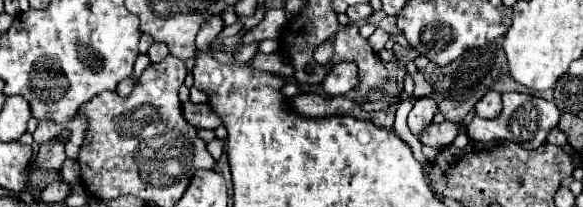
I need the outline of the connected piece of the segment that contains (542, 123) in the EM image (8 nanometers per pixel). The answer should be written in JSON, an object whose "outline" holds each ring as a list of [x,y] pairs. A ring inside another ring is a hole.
{"outline":[[[503,93],[503,111],[495,119],[483,119],[473,117],[467,125],[467,135],[475,141],[493,141],[493,139],[507,139],[513,141],[525,149],[535,149],[545,143],[545,137],[553,127],[557,127],[561,117],[561,111],[555,107],[555,103],[545,101],[537,95],[529,93]]]}

